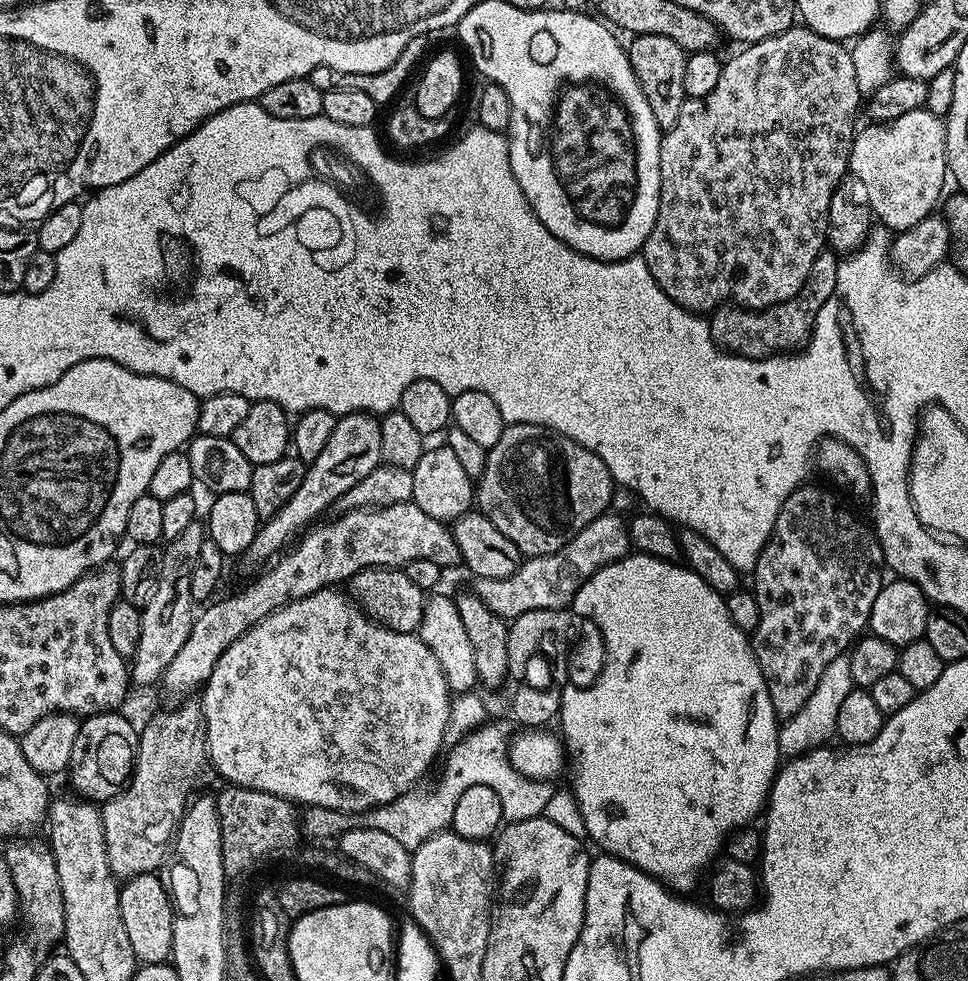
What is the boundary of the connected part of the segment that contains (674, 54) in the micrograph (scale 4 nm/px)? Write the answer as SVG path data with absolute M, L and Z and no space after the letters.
M663 34L632 36L629 41L626 51L630 66L642 86L642 94L646 94L646 102L650 102L654 122L658 122L661 133L666 133L672 129L674 122L678 122L678 114L682 114L682 106L689 99L685 81L688 53L682 46L678 46L678 42Z

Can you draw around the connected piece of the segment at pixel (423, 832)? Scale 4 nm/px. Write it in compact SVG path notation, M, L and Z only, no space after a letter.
M494 720L485 722L482 727L467 733L461 739L464 741L448 757L447 755L443 757L444 769L436 780L436 788L427 792L424 786L414 787L394 802L365 812L338 812L309 807L307 809L309 834L317 836L320 839L317 841L324 842L322 840L327 836L339 838L343 832L355 828L373 828L391 834L397 842L402 842L402 846L415 850L434 834L451 829L454 806L458 806L458 798L462 798L463 792L470 790L470 786L490 786L490 790L494 790L494 794L498 794L502 802L505 821L529 820L544 815L546 802L550 802L554 791L553 785L546 780L530 780L512 765L508 758L508 745L514 735L513 725Z

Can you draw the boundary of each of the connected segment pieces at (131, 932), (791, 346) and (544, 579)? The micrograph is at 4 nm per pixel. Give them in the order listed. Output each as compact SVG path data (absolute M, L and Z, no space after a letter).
M156 872L129 876L120 889L122 922L126 925L126 935L130 937L130 946L134 946L134 954L140 964L163 964L172 954L176 913L168 885L158 877Z
M825 250L818 254L818 258L814 258L814 266L810 266L810 274L794 298L759 310L749 310L731 302L720 305L710 316L714 342L726 352L757 358L784 354L807 345L812 335L812 325L816 323L816 312L822 310L830 294L834 294L839 265L837 253Z
M609 510L603 516L594 518L594 522L590 522L578 535L570 542L566 542L566 546L562 546L562 550L558 550L549 556L530 556L521 563L520 568L514 574L510 574L510 578L479 578L475 581L474 591L478 598L482 598L482 602L486 602L486 606L490 606L490 610L494 610L494 614L498 614L506 622L511 622L521 618L528 618L531 612L548 612L551 608L567 609L572 603L572 599L582 585L587 582L590 577L598 570L602 570L602 566L613 564L616 560L622 559L629 555L630 541L628 538L628 524L620 516L615 516L615 511Z

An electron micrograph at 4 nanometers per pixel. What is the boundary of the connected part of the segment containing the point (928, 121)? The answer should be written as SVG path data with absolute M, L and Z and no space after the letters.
M923 107L910 110L910 114L902 114L902 118L872 122L867 126L869 128L861 127L852 138L852 151L848 154L851 175L856 176L866 186L873 217L877 221L881 220L886 227L892 228L893 233L904 232L910 226L918 226L922 218L933 215L945 195L944 176L946 180L949 175L945 121Z

